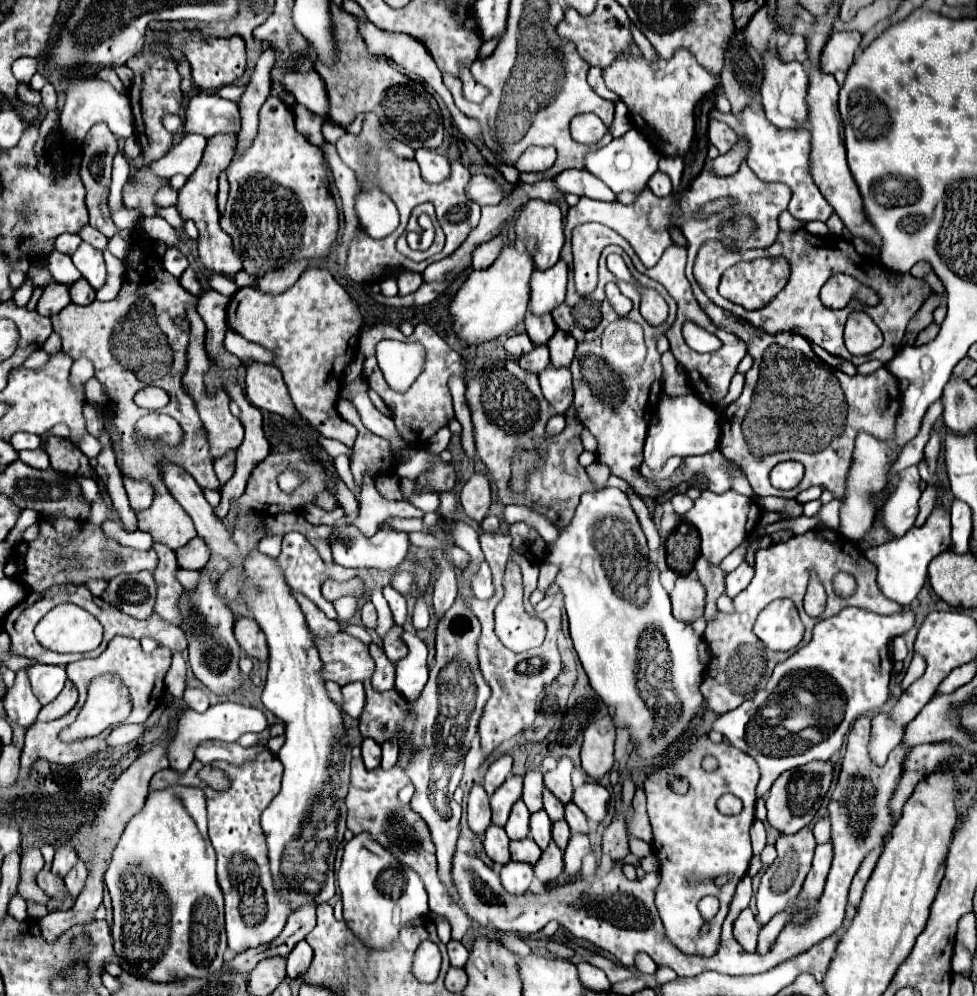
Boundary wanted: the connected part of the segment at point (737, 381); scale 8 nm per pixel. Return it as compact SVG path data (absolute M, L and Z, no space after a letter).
M737 372L735 376L733 376L733 380L731 380L731 388L729 388L729 394L723 398L723 402L719 404L719 408L725 408L727 404L731 404L739 394L741 394L741 390L743 390L743 382L745 382L745 376L741 374L741 372Z

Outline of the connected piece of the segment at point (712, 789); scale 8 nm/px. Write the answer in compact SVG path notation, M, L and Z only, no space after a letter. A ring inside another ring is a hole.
M701 736L693 742L687 754L677 760L671 768L663 768L647 776L645 794L647 794L647 812L653 826L653 848L661 862L661 886L655 894L655 904L665 926L665 936L671 944L675 944L681 952L693 956L711 956L721 940L721 924L727 916L729 902L733 898L737 882L745 876L751 862L751 840L749 828L755 818L755 788L759 782L757 762L741 750L737 750L731 742L723 740L719 744L711 742L707 736ZM707 754L717 754L719 766L713 772L703 770L701 762ZM667 774L685 776L689 782L689 790L685 796L675 794L669 788ZM723 794L735 794L743 800L743 810L739 816L723 816L717 810L717 800ZM695 874L701 878L701 884L687 884L687 878ZM717 876L727 876L729 882L717 886L713 880ZM703 896L715 896L719 900L719 912L713 920L705 922L701 914L697 914L697 902ZM707 924L707 932L701 934Z

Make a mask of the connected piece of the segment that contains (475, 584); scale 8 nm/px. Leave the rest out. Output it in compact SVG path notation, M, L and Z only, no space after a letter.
M483 562L479 572L473 576L471 580L471 590L473 594L479 598L479 600L489 600L493 598L495 594L495 586L493 586L493 576L491 576L491 570L489 566Z

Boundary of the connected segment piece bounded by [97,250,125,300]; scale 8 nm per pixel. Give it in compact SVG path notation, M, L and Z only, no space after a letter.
M105 250L103 256L105 256L105 264L107 264L107 282L105 282L105 286L101 286L97 290L97 300L113 300L119 294L121 284L125 280L125 264L123 264L123 260L115 258L109 250Z

